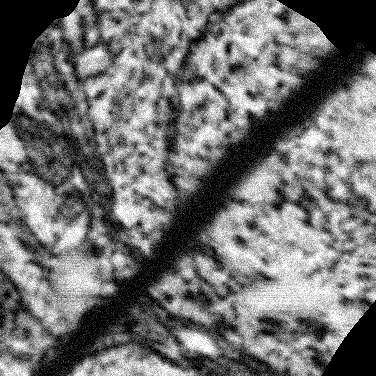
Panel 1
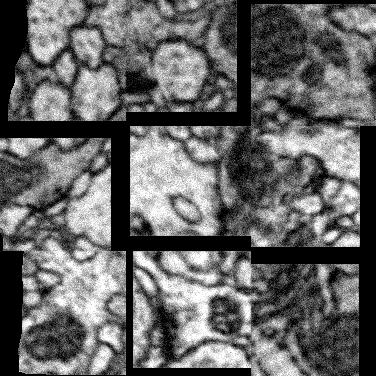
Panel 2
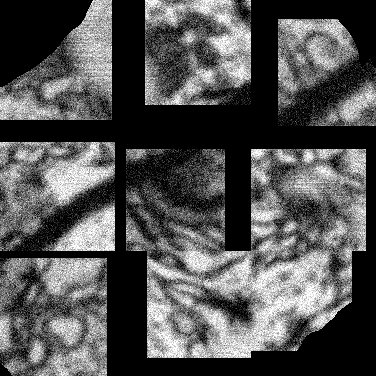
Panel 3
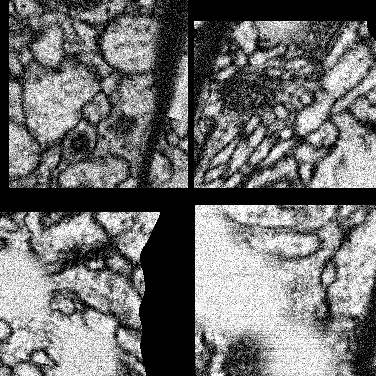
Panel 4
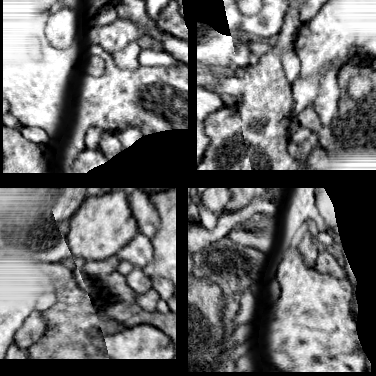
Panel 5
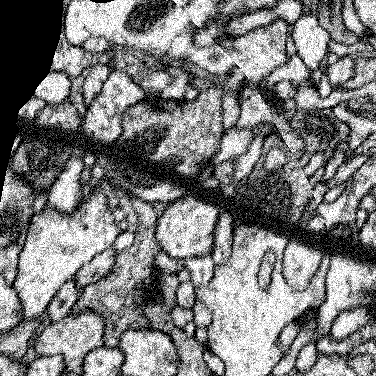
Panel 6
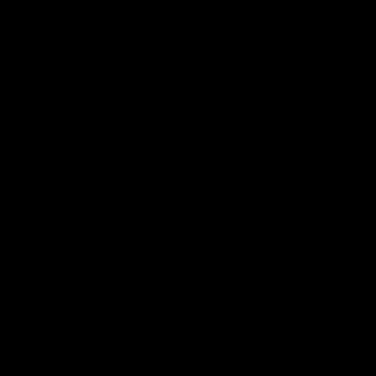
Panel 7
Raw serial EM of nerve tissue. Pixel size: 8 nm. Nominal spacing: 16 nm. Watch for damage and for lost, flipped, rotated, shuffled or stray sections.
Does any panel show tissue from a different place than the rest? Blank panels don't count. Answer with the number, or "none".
1

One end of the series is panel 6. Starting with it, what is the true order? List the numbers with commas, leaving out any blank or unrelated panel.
6, 5, 2, 3, 4

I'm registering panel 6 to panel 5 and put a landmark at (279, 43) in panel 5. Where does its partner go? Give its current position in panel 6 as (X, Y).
(224, 85)

